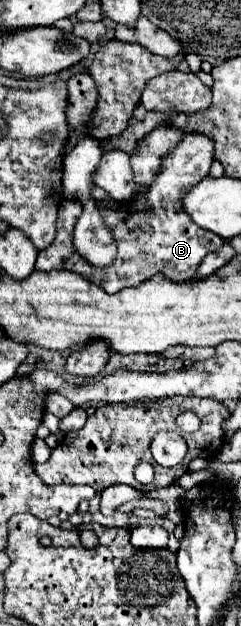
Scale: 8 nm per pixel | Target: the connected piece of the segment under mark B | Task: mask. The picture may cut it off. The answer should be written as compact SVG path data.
M186 134L182 142L162 160L162 170L158 172L158 178L154 178L154 186L150 186L150 190L138 192L134 200L124 204L116 202L112 196L98 202L98 204L114 206L114 210L120 210L120 208L130 210L128 218L136 220L136 222L120 222L118 226L122 229L112 230L115 241L118 242L118 256L114 264L108 268L90 266L74 250L72 234L83 207L80 201L64 200L63 202L66 203L58 208L55 239L46 250L38 254L36 270L50 272L50 270L66 269L78 272L90 282L102 286L106 292L120 292L126 286L138 286L158 272L166 274L174 282L194 280L204 256L210 252L216 252L224 244L224 240L190 222L188 214L182 210L182 190L188 190L190 186L194 186L194 182L202 182L202 178L208 176L212 160L214 160L212 140L204 134Z

